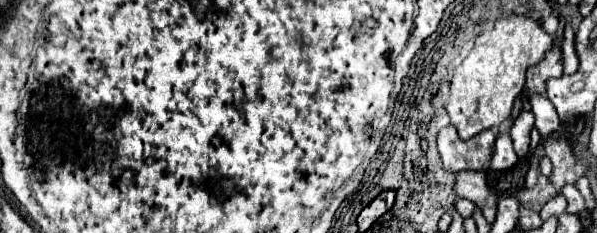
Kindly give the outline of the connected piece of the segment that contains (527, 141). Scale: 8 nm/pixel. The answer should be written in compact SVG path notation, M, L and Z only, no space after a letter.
M523 111L511 125L509 133L511 133L511 139L513 139L513 147L515 147L515 153L519 157L525 157L529 153L529 147L531 147L531 129L535 127L535 115L533 111Z

